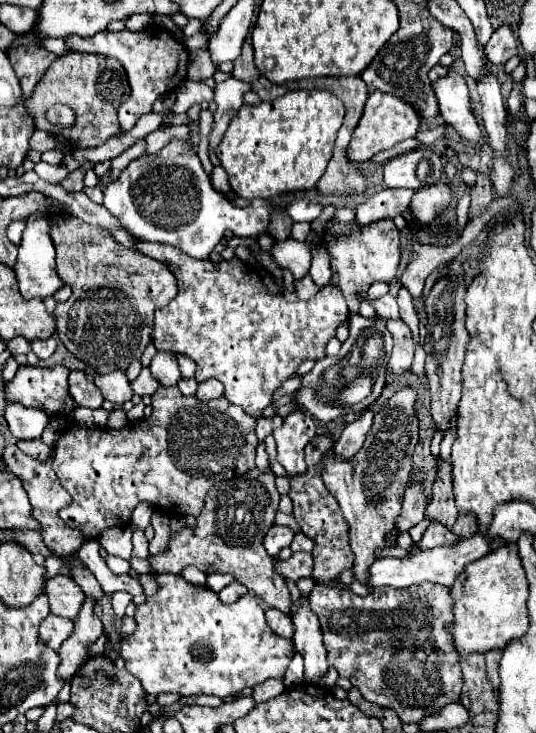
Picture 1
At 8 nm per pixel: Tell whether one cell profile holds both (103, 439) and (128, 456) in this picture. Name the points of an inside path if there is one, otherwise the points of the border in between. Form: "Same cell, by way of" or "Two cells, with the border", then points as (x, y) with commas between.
Same cell, by way of (100, 451), (102, 462)

